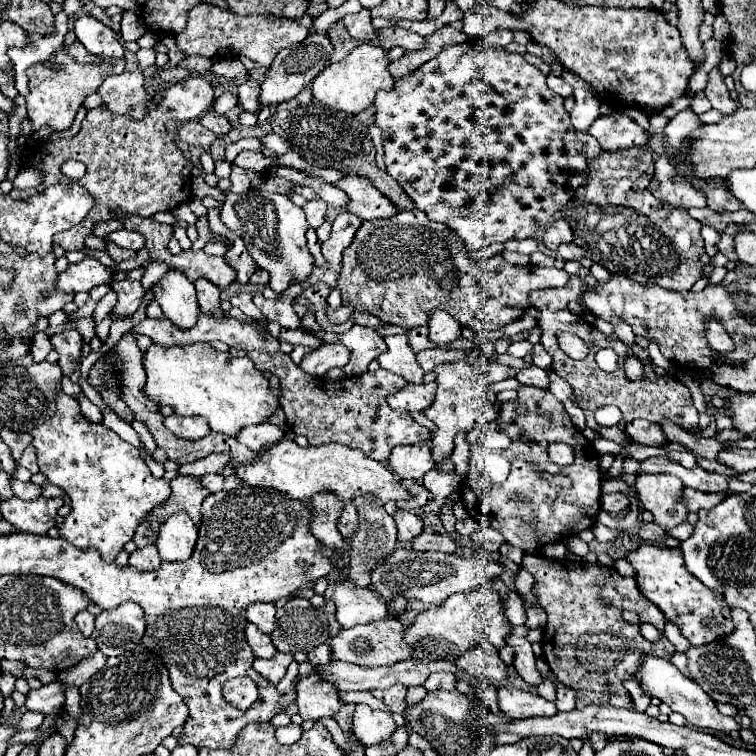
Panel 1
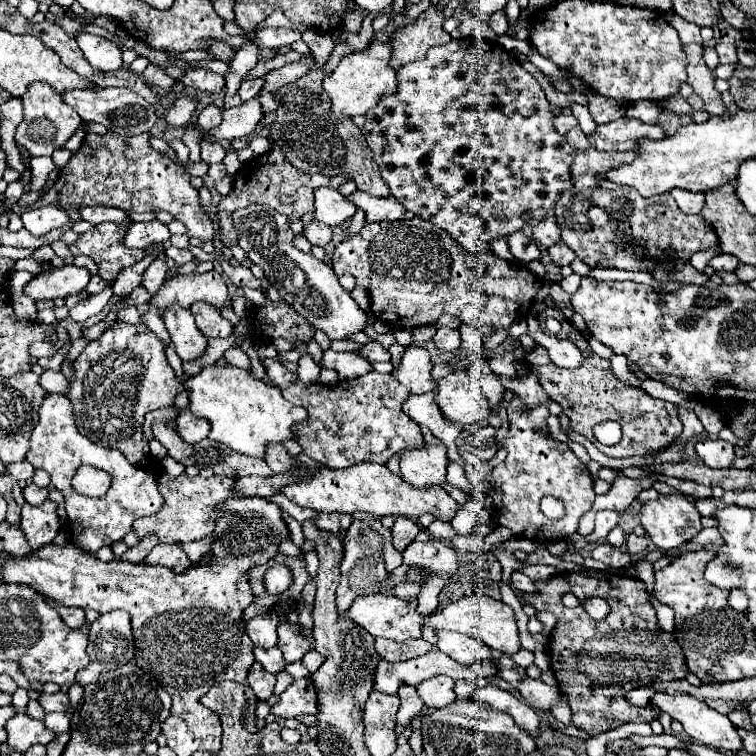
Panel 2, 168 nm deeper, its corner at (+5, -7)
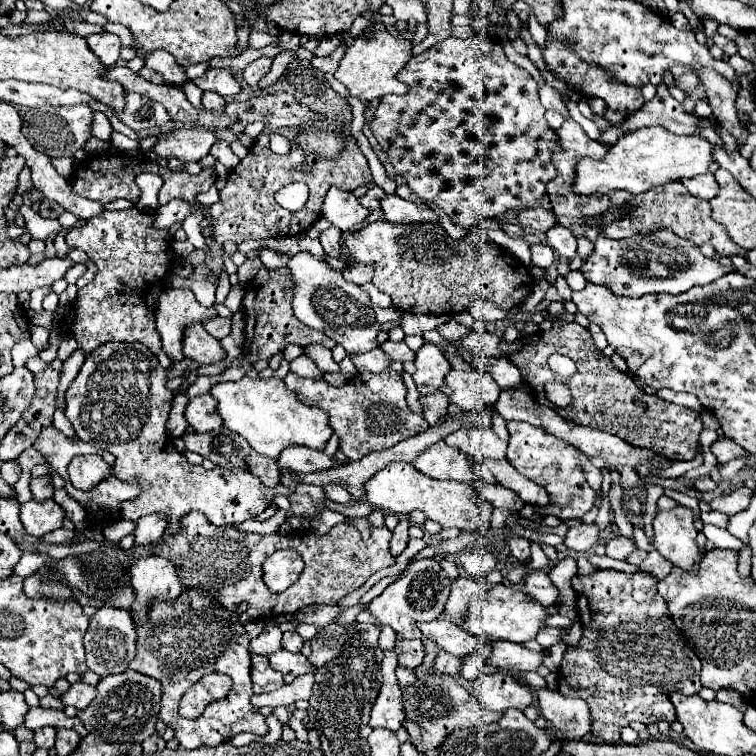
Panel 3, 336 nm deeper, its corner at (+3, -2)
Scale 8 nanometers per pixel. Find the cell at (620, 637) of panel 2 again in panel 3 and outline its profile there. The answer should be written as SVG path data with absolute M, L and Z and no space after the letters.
M595 570L593 574L587 574L587 576L573 576L571 578L571 586L573 590L577 592L577 614L579 614L579 622L583 624L583 636L579 640L577 646L569 646L565 656L563 656L563 662L561 662L561 668L557 672L557 678L559 678L559 692L565 694L565 696L577 696L577 698L583 698L587 704L589 704L589 710L591 710L591 734L603 742L619 742L621 738L621 730L631 724L633 720L637 722L643 722L643 724L651 724L651 722L659 722L659 720L667 720L667 722L673 722L675 720L675 710L673 710L673 704L669 702L669 694L671 692L683 692L687 696L691 694L697 694L701 690L701 682L699 682L699 670L701 670L701 662L699 658L695 656L695 652L691 650L691 646L685 642L685 638L679 634L679 630L675 628L673 620L669 618L669 610L665 606L665 600L659 596L657 592L657 580L645 572L635 572L635 574L625 574L625 572L617 572L617 570Z

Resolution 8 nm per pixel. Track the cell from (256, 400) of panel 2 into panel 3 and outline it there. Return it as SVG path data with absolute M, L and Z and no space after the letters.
M245 376L237 382L215 384L209 394L217 400L217 412L223 418L223 426L241 434L255 452L273 460L277 460L281 450L287 446L307 446L321 450L333 434L327 414L319 408L301 404L279 378L251 380L249 376Z

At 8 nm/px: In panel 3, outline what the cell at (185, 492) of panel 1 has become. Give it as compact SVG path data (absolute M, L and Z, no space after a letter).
M105 342L97 350L93 350L93 354L89 354L89 358L83 362L77 378L71 382L69 390L65 392L65 400L67 400L65 416L69 418L75 434L83 442L89 442L101 450L115 454L117 460L113 466L110 466L97 454L76 456L68 466L69 478L74 487L89 491L91 487L96 486L111 474L119 480L137 482L143 492L139 498L121 504L121 518L135 522L141 516L147 516L153 512L165 514L167 516L165 534L177 534L177 530L181 530L181 518L193 510L205 514L209 518L209 522L213 522L213 526L229 526L229 524L253 520L267 506L271 506L279 494L283 494L283 496L293 494L293 490L285 488L285 486L275 486L275 488L263 486L247 470L239 470L239 468L227 470L227 468L219 468L219 466L215 466L213 470L205 470L203 466L191 466L185 456L177 454L175 446L173 446L173 442L169 442L167 430L165 430L171 402L175 398L175 392L167 388L167 374L169 374L169 370L161 368L157 356L149 348L145 348L145 344L141 344L141 342Z

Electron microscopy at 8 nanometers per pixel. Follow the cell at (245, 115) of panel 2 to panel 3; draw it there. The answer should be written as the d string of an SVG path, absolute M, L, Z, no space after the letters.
M191 128L161 134L153 152L159 156L175 156L185 162L199 162L217 142L215 128Z

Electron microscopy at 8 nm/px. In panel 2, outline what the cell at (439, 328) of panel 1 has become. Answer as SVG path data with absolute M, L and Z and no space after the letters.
M441 327L441 329L437 329L433 341L435 341L437 349L441 349L441 351L455 351L461 345L461 335L459 335L459 329Z

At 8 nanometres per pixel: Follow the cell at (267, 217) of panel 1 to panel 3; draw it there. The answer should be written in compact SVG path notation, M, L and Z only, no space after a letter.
M302 251L287 262L287 270L293 276L293 314L297 320L307 324L309 328L321 330L331 340L341 344L347 354L367 352L377 346L377 332L379 326L385 322L393 322L401 318L399 310L393 308L377 308L371 304L369 294L363 292L359 286L347 282L341 272L333 270L327 262L317 260L313 254Z

